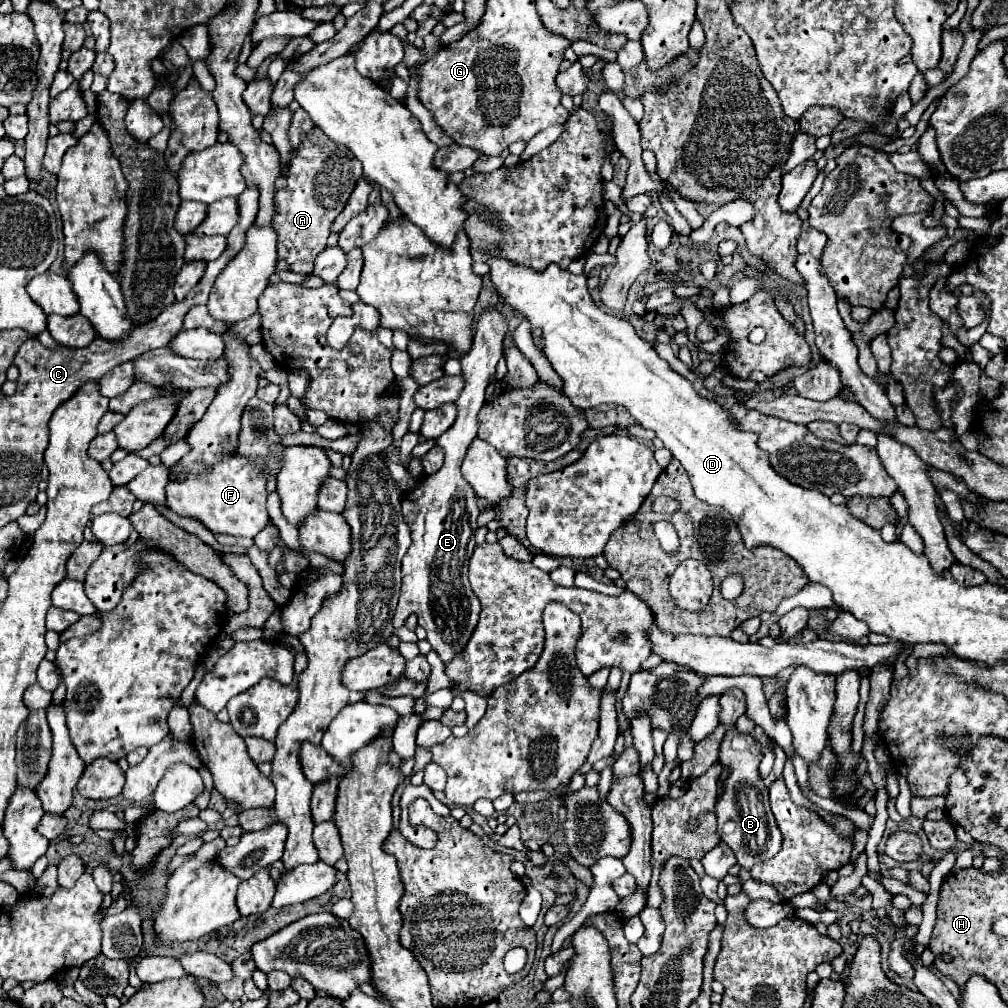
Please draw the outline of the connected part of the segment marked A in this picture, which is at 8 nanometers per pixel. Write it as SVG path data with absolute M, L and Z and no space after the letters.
M320 127L300 137L300 145L294 149L286 173L286 187L276 191L276 215L272 219L272 227L278 233L278 259L286 261L290 271L300 275L312 273L314 259L326 247L332 221L342 213L360 177L360 161L356 161L352 151L344 149L344 145L336 145L324 137Z

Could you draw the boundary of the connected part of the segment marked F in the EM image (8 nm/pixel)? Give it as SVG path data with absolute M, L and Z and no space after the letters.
M238 453L212 467L194 465L184 481L168 481L166 507L180 517L200 521L214 535L254 539L268 525L264 469L256 459Z

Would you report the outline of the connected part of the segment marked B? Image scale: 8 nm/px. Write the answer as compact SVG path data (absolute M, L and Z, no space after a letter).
M728 689L720 697L720 723L726 727L726 735L720 747L720 763L728 769L728 777L722 783L722 791L716 801L716 817L718 817L718 835L722 841L732 847L738 857L738 865L744 869L752 869L752 865L760 861L772 859L782 845L782 837L772 817L770 801L768 801L768 787L764 785L758 765L762 761L762 749L758 741L750 735L742 735L736 729L736 719L744 715L746 699L740 689Z

